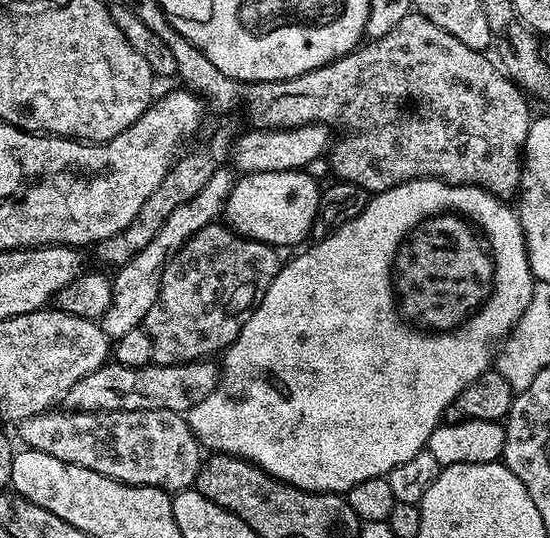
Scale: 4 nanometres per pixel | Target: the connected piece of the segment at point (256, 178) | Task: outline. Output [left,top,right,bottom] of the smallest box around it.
[225,170,320,246]

